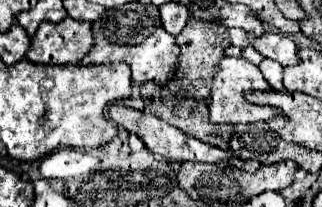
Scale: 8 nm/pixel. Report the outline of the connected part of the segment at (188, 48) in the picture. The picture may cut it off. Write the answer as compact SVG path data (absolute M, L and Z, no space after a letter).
M190 18L182 34L176 36L176 44L180 46L180 56L176 68L172 70L174 74L168 78L168 82L164 86L158 84L142 86L142 100L146 104L144 112L158 116L160 120L180 128L182 132L206 144L228 150L228 138L232 134L232 126L212 124L208 120L208 94L212 86L212 74L216 74L216 66L224 56L224 50L230 46L228 30L224 26L216 26L216 22L200 22L196 18Z

